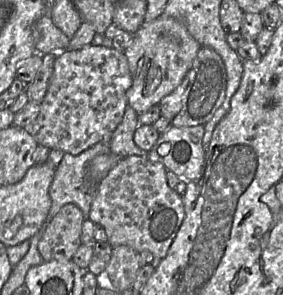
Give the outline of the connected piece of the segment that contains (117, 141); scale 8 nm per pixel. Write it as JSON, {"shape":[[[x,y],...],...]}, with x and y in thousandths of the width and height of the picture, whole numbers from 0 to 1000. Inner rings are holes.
{"shape":[[[449,359],[428,417],[392,461],[389,515],[428,536],[466,525],[519,529],[473,481],[473,451],[491,420],[491,386]]]}

